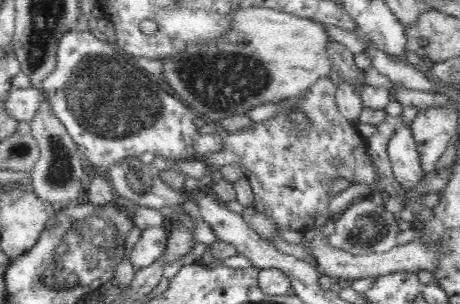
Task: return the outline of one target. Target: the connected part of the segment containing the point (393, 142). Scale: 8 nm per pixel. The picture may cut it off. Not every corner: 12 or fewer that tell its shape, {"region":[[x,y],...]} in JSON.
{"region":[[400,126],[388,156],[404,192],[424,172],[411,126]]}

